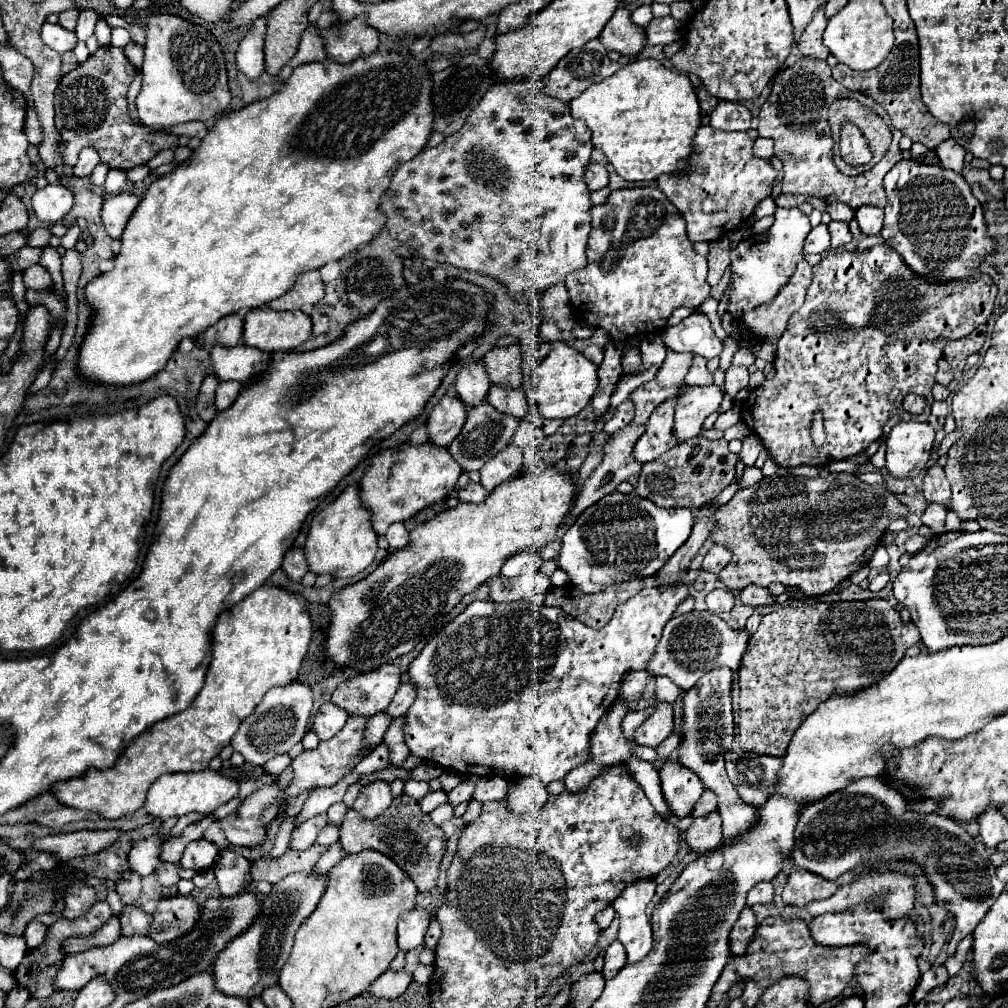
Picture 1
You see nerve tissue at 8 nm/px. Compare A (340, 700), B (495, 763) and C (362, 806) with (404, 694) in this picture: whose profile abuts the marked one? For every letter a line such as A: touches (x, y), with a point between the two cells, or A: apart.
A: touches (392, 698)
B: touches (414, 698)
C: apart

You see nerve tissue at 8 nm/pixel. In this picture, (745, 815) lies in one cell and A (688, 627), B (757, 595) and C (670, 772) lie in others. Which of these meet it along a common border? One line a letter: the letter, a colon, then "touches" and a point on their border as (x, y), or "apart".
A: touches (710, 670)
B: apart
C: touches (694, 773)

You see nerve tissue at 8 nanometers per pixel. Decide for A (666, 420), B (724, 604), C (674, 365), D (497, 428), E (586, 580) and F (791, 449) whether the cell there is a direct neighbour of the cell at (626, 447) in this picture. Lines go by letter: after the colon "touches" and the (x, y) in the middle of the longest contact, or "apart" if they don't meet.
A: touches (634, 444)
B: apart
C: touches (637, 426)
D: apart
E: touches (593, 503)
F: apart

